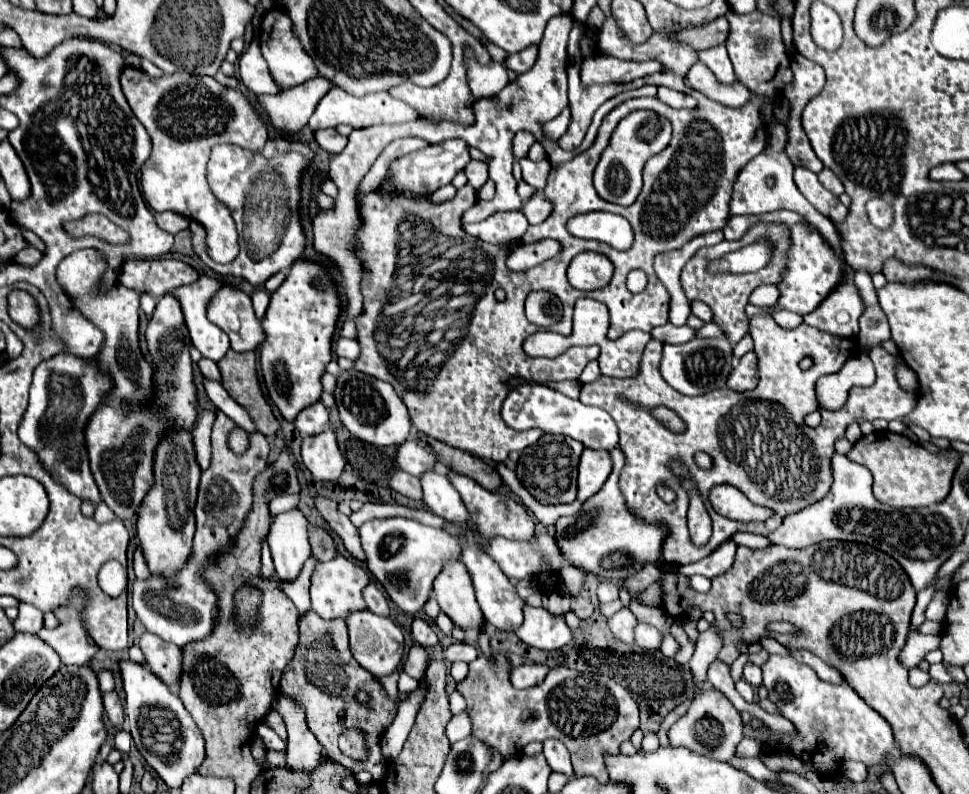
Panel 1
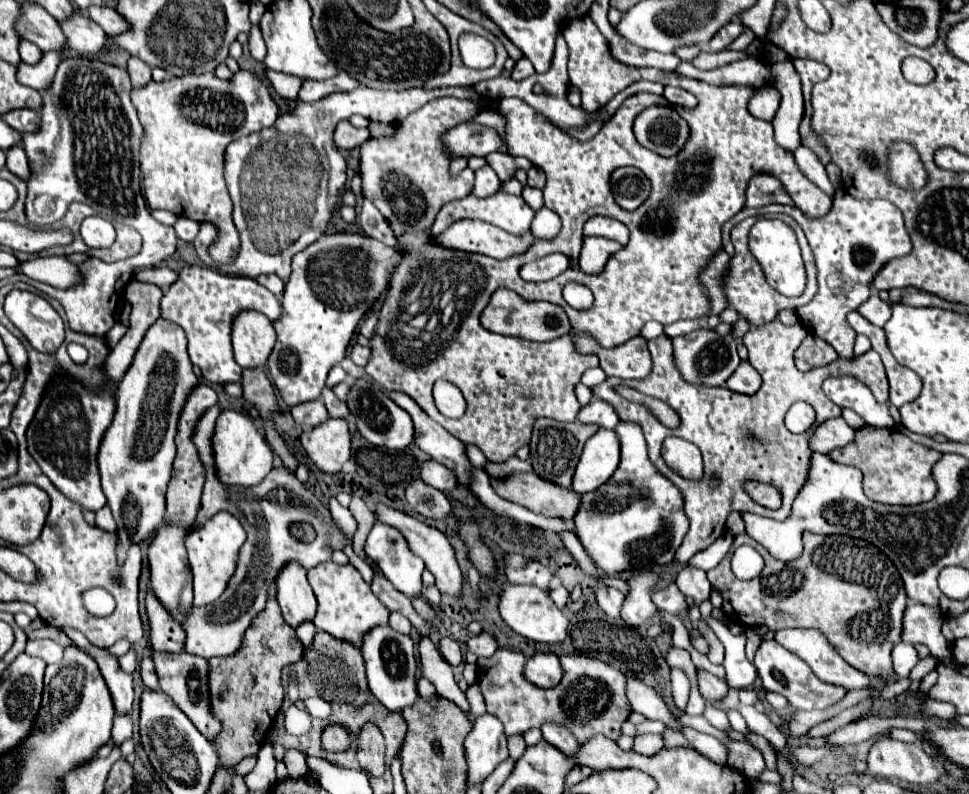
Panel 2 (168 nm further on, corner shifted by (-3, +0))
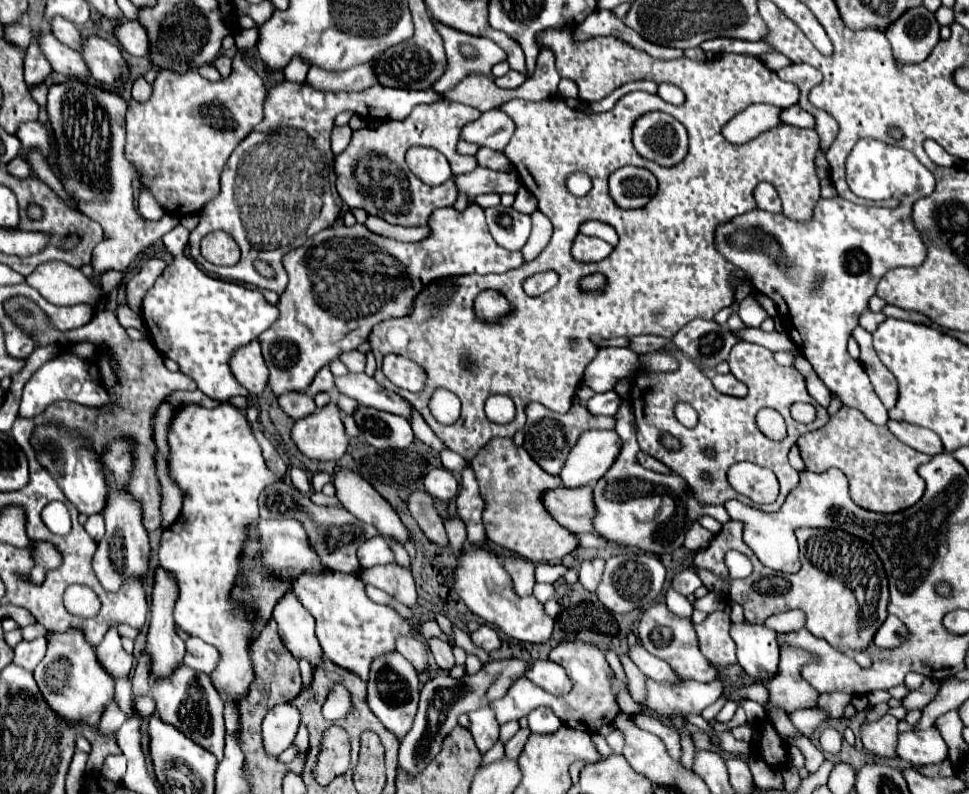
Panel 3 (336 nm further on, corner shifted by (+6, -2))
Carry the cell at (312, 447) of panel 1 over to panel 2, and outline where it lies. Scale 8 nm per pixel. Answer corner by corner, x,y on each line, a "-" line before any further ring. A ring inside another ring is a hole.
329,418
301,434
301,446
323,472
339,472
351,456
351,432
343,418

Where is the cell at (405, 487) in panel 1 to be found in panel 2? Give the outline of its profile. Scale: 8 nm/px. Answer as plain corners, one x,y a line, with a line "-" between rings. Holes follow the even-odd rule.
423,480
411,482
405,490
407,502
411,508
421,514
423,518
433,518
433,520
443,520
451,514
451,504
443,492
437,488
427,486

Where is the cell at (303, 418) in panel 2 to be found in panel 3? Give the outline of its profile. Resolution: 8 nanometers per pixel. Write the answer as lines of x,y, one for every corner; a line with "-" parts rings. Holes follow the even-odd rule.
304,392
304,394
282,394
282,396
278,398
278,404
280,404
280,408
282,408
292,420
306,418
306,416
310,416
310,414
316,412
314,398
310,398
306,392

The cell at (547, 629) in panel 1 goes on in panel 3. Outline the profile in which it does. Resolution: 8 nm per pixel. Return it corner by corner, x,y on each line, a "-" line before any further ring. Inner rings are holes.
468,544
468,548
460,554
458,562
460,564
456,570
456,592
474,614
498,626
504,634
520,642
538,644
550,640
554,620
544,612
544,606
534,596
516,594
510,576
506,574
504,566
500,564
500,558
494,552

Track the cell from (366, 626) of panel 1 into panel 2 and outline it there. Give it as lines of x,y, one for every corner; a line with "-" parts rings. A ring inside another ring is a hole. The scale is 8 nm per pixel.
389,626
373,628
363,638
361,654
367,664
367,680
373,696
391,712
403,712
403,708
413,706
419,698
417,694
417,658
413,650
413,640
395,632

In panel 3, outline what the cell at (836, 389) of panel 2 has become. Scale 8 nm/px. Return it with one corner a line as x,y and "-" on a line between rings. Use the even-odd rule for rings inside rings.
836,196
820,198
814,208
814,218
808,224
788,220
784,214
772,214
756,208
734,216
716,230
716,250
736,268
744,270
758,292
768,296
780,294
784,298
788,306
784,326
788,330
798,330
798,334
790,334
790,338
812,364
824,386
842,402
842,406
860,410
878,426
888,422
888,410
876,396
860,362
850,358
846,342
852,328
858,326
858,314
868,308
868,298
875,295
878,280
884,276
884,272
898,266
918,266
924,262
926,248
920,234
914,230
910,214
912,206
862,206
-
740,228
762,228
776,234
784,254
792,258
794,268
784,272
756,250
732,248
728,244
728,236

